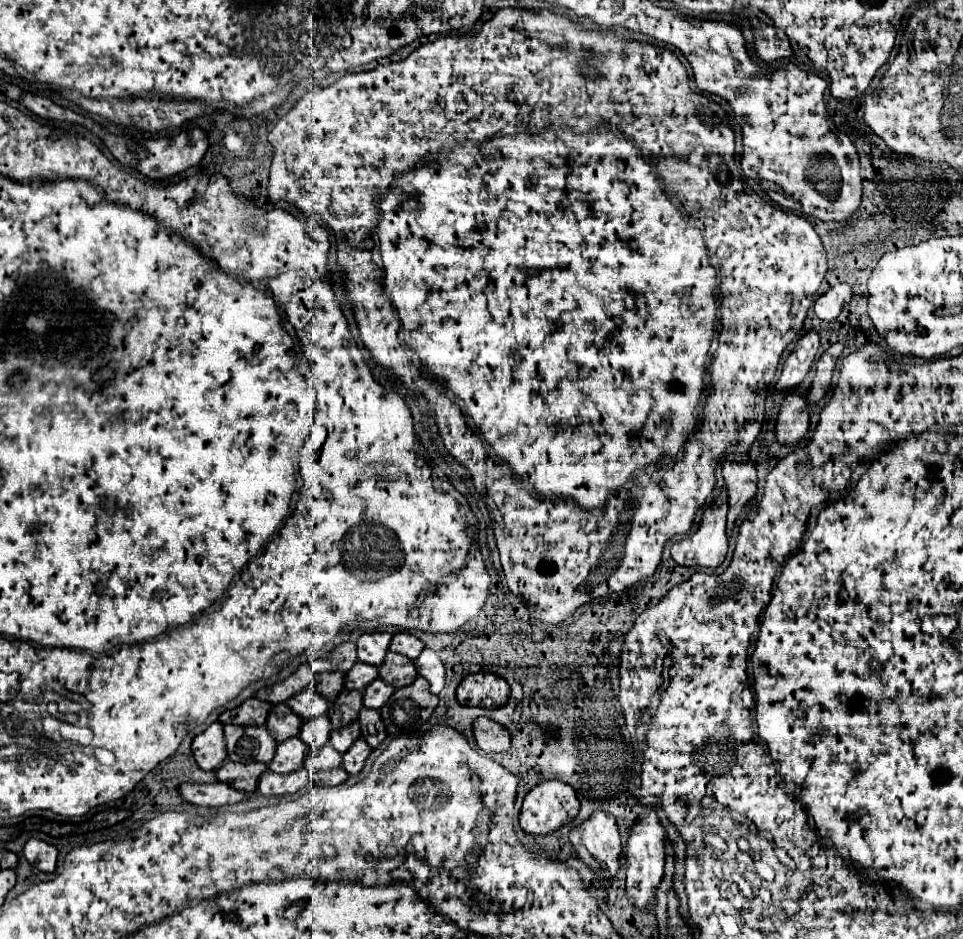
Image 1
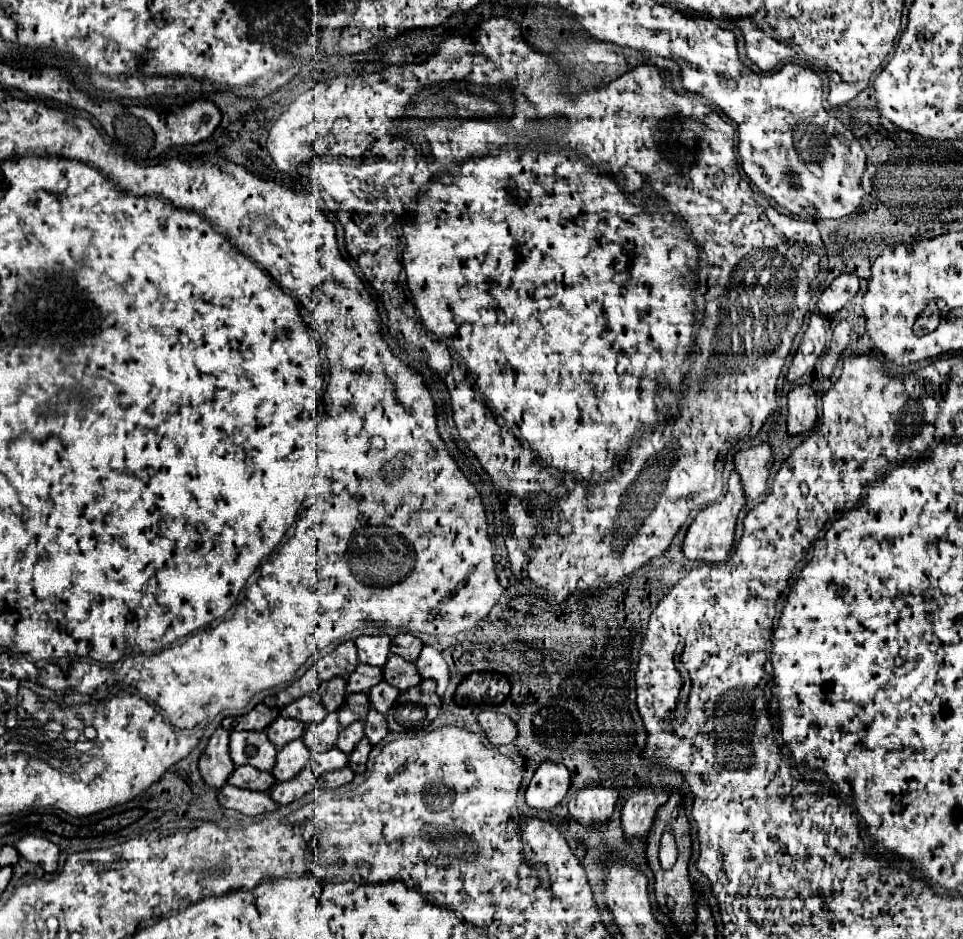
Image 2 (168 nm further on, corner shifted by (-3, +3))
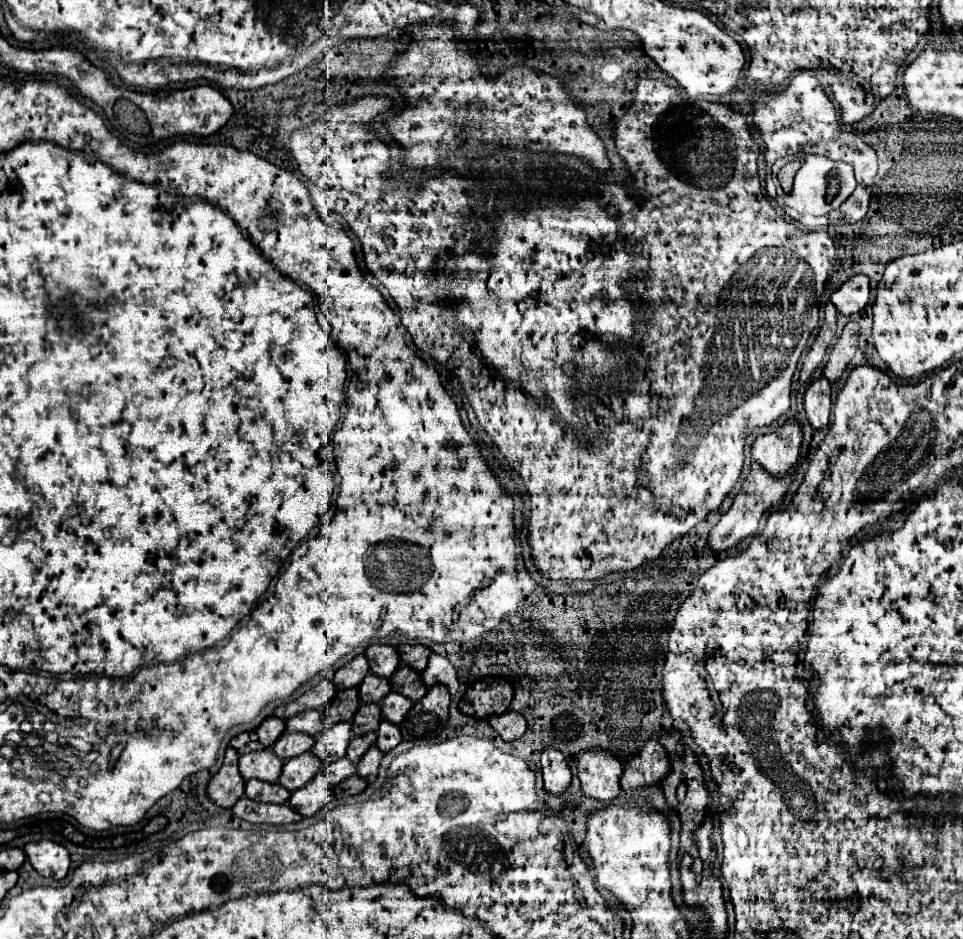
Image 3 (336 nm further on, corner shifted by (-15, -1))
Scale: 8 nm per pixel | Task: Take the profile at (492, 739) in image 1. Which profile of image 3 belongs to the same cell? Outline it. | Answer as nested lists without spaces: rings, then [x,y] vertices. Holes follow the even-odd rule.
[[[506,712],[506,714],[500,714],[500,716],[490,716],[488,722],[490,722],[490,726],[492,726],[506,742],[518,740],[518,738],[526,732],[526,720],[524,720],[524,716],[520,716],[518,712]]]

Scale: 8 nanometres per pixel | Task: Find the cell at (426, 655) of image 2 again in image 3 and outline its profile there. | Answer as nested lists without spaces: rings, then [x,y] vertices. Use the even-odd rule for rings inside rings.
[[[432,652],[430,654],[430,660],[428,660],[428,666],[426,670],[422,672],[422,680],[424,684],[430,688],[434,684],[444,684],[450,692],[450,696],[454,696],[458,692],[458,674],[454,670],[454,666],[450,664],[448,658]]]

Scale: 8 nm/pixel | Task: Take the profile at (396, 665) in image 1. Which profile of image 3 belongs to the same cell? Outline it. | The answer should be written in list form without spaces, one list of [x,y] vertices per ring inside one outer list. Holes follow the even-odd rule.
[[[400,666],[394,674],[392,674],[392,690],[408,696],[410,700],[420,700],[424,698],[424,694],[428,692],[428,688],[424,686],[420,674],[408,666]]]

